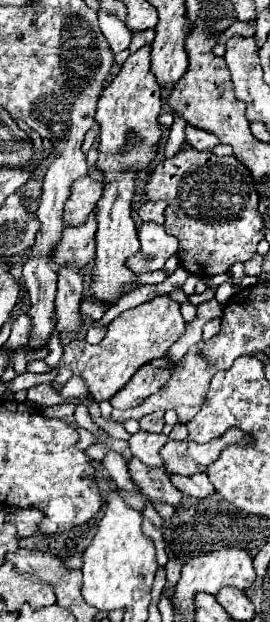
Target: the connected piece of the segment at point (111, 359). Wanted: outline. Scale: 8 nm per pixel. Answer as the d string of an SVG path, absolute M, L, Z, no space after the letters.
M157 294L153 300L119 314L107 326L105 338L99 344L93 346L87 340L71 340L65 346L65 354L59 362L59 374L53 382L53 388L59 390L59 386L63 386L67 378L79 374L81 378L85 378L91 396L97 402L109 400L117 390L127 384L131 374L135 374L135 370L143 366L143 362L163 356L169 346L179 340L179 336L185 332L185 320L179 308L179 302L175 302L169 294Z

